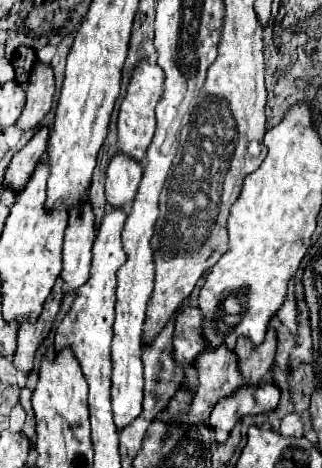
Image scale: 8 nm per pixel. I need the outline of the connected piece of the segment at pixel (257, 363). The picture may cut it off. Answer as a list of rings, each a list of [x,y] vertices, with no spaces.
[[[275,329],[267,331],[265,341],[261,345],[253,345],[245,337],[237,341],[235,353],[237,353],[245,383],[257,385],[257,381],[261,381],[267,375],[267,369],[275,361],[275,351],[277,351],[277,331]]]

